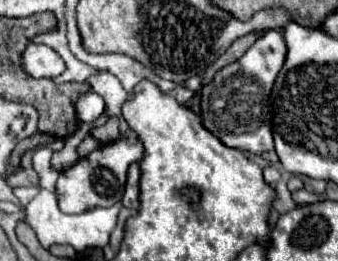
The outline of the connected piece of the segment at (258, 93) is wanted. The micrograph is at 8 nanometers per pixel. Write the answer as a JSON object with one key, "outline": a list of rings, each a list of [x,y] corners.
{"outline":[[[269,29],[263,39],[257,39],[249,51],[235,63],[223,67],[207,85],[201,89],[201,123],[211,131],[223,145],[249,151],[265,153],[273,149],[271,121],[267,111],[267,97],[287,57],[287,45],[281,31]]]}

